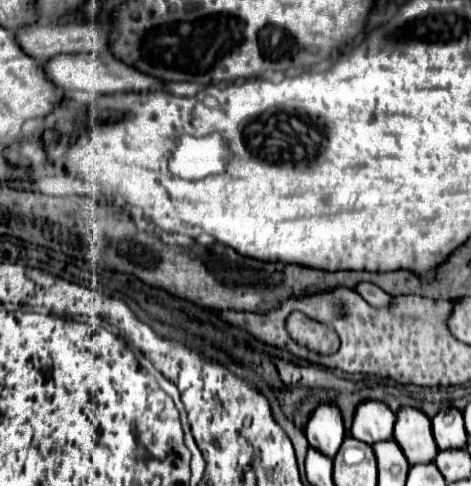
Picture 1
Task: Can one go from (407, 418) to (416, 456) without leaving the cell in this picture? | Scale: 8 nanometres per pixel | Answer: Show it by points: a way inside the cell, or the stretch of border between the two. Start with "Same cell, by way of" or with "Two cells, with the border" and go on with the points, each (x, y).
Same cell, by way of (414, 436)

